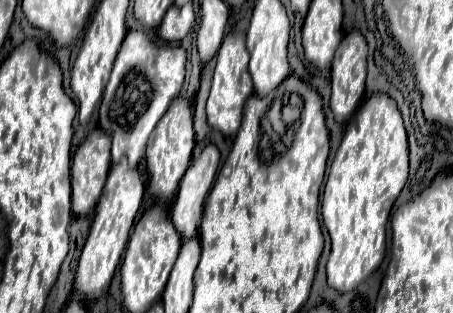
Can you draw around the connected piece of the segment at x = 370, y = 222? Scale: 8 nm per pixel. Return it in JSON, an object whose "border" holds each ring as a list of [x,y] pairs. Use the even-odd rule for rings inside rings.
{"border":[[[372,94],[348,122],[342,144],[330,168],[330,176],[322,198],[322,218],[332,238],[332,252],[328,256],[328,286],[338,292],[350,292],[364,282],[386,256],[386,224],[390,210],[400,190],[408,180],[408,136],[402,114],[388,94]]]}

